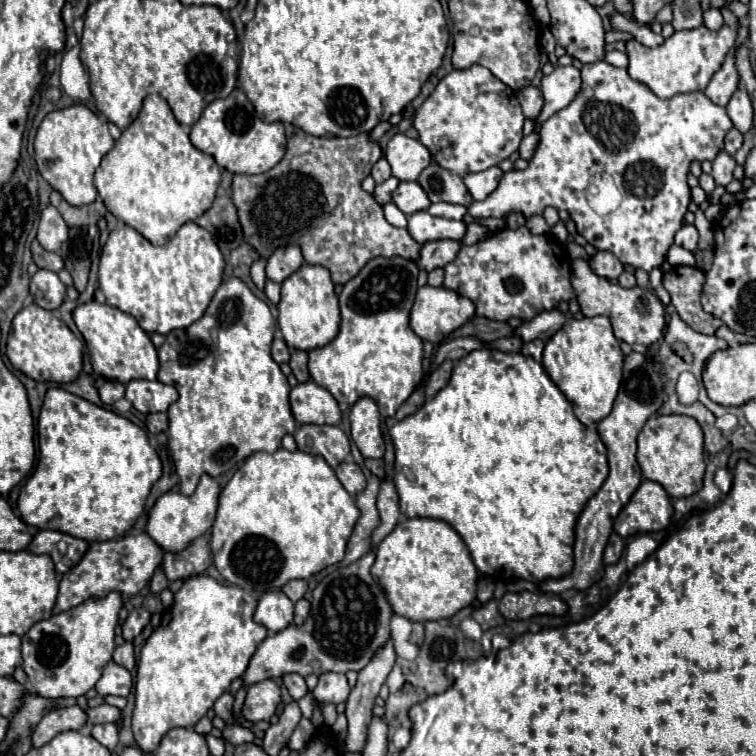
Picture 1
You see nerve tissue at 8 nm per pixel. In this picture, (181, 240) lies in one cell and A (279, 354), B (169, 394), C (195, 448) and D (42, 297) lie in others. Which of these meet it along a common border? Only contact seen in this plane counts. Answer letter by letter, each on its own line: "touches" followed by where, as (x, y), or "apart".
A: apart
B: apart
C: touches (201, 315)
D: apart

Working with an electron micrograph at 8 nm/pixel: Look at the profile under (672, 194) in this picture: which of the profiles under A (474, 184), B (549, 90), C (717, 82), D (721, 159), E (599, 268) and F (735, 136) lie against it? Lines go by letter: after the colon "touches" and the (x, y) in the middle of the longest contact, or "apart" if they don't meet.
A: touches (491, 191)
B: touches (566, 106)
C: touches (713, 101)
D: touches (717, 153)
E: touches (614, 255)
F: touches (725, 135)

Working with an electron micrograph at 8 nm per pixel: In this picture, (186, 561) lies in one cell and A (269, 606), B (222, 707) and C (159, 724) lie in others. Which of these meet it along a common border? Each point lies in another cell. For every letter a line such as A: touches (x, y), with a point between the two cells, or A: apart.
A: apart
B: apart
C: touches (195, 575)

